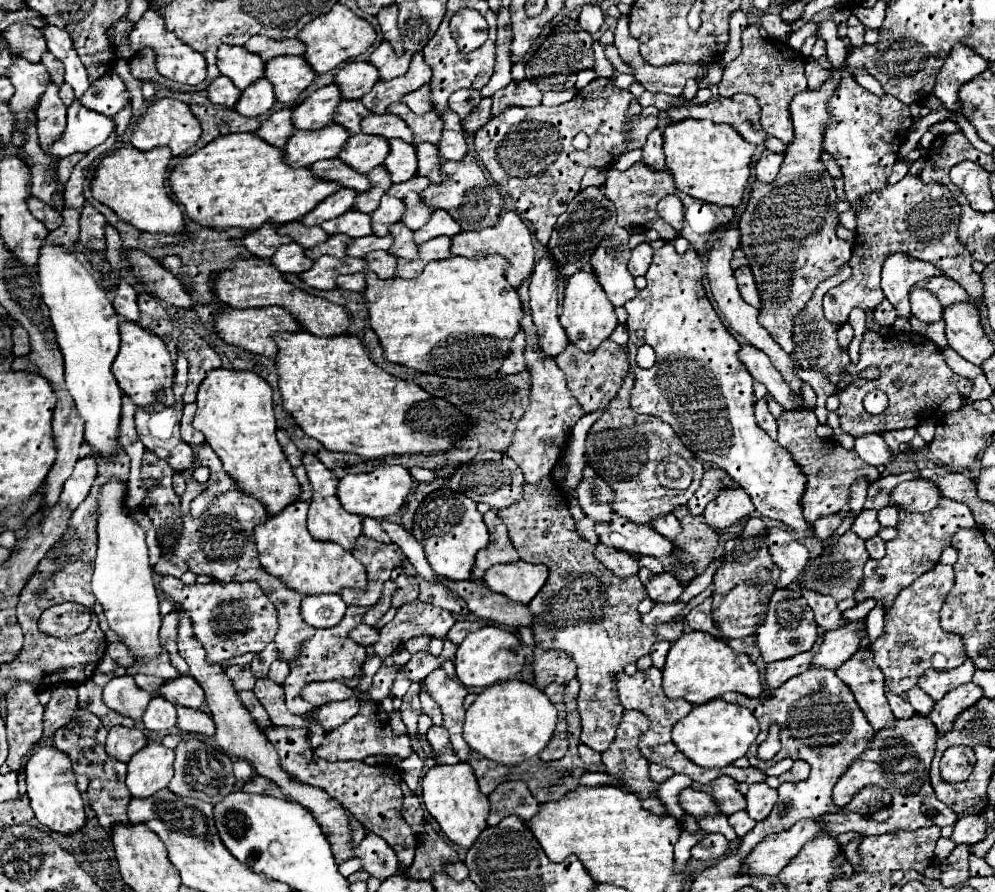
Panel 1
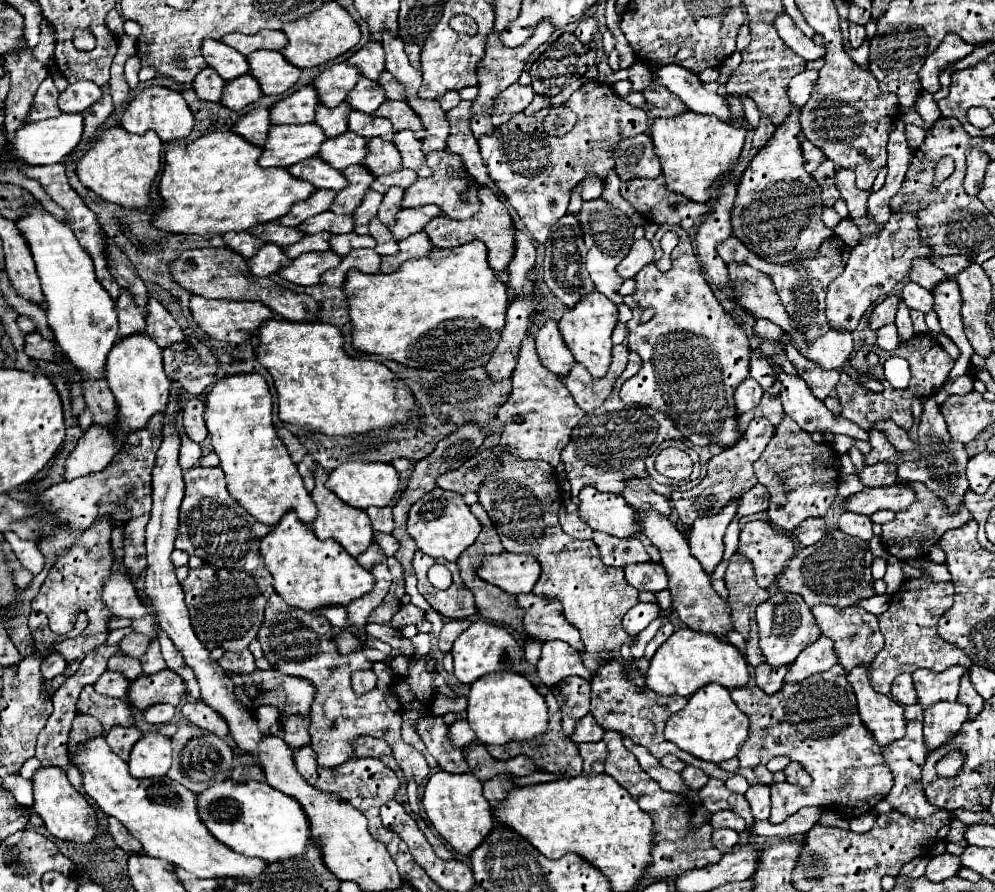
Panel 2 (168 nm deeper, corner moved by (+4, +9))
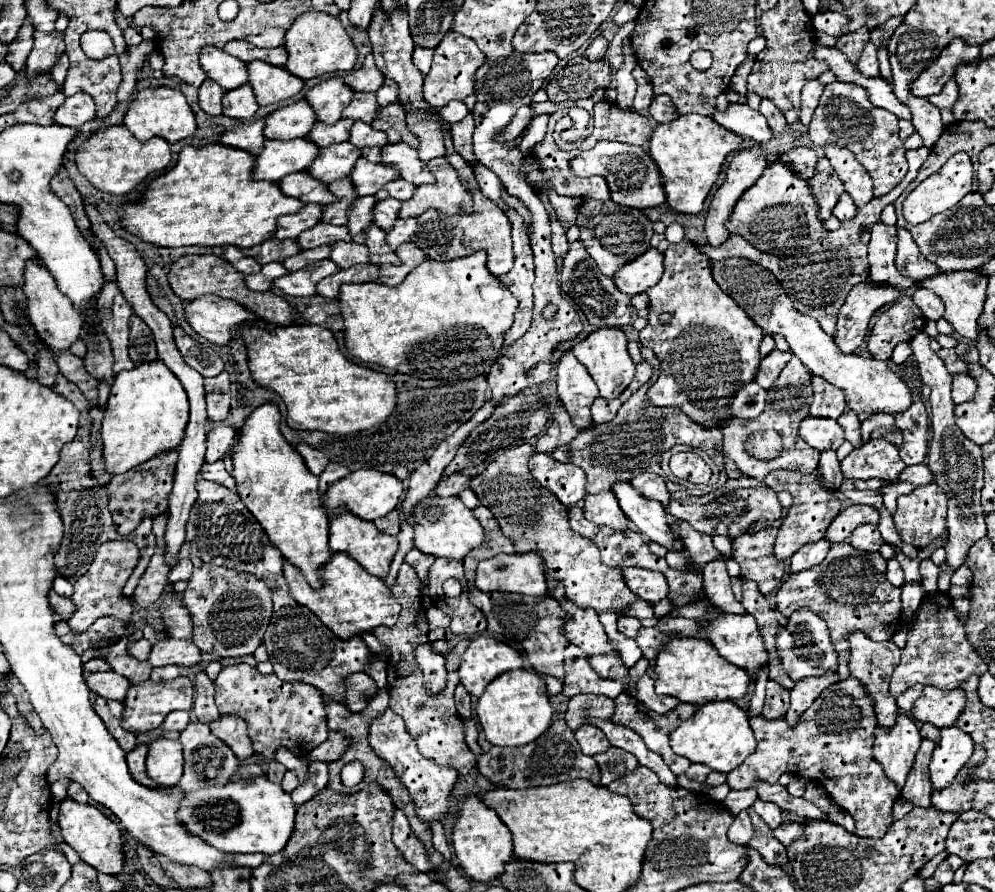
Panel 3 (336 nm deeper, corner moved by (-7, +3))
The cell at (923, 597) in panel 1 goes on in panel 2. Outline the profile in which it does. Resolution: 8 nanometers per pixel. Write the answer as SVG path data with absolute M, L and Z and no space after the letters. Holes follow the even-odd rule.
M909 578L891 596L887 612L879 614L879 626L885 636L885 646L875 654L871 662L871 686L879 694L889 694L893 680L903 672L915 672L917 668L929 668L933 672L943 672L953 664L971 666L971 660L963 650L943 642L937 634L939 616L953 604L953 582L927 582L921 578Z

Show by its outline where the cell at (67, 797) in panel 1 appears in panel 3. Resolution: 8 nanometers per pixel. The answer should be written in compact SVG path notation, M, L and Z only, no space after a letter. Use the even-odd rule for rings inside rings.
M66 798L60 804L60 818L58 826L62 832L62 838L68 846L72 846L80 858L94 866L102 874L118 876L124 872L124 852L122 852L122 834L116 822L108 820L96 806L92 804L78 804L70 798Z

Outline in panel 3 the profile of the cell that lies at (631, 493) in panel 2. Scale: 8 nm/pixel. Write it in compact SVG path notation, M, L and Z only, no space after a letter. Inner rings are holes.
M640 472L638 476L634 476L634 480L630 480L632 486L646 498L652 498L652 500L658 500L662 506L668 504L668 490L666 490L666 484L664 480L658 476L658 474L652 474L652 472Z

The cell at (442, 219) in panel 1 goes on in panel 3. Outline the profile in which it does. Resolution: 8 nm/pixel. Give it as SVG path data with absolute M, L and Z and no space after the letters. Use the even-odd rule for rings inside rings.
M408 218L408 220L396 220L394 222L394 228L386 234L386 242L388 242L388 246L392 248L392 250L396 250L402 242L408 242L410 240L410 236L414 234L414 230L416 230L416 218Z

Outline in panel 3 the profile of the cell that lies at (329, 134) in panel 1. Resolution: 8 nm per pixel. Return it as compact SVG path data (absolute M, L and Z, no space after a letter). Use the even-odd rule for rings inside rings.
M306 138L296 140L266 140L262 152L256 156L254 180L276 182L286 174L302 172L318 156L318 146Z

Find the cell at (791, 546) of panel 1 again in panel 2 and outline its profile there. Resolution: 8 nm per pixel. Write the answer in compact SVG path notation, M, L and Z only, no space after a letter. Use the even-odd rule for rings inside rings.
M753 520L741 530L739 552L751 560L757 584L769 588L783 572L787 560L795 554L795 540L789 534L775 530L771 522Z

